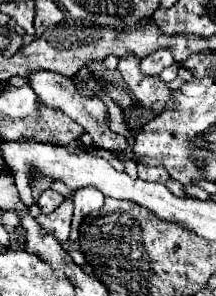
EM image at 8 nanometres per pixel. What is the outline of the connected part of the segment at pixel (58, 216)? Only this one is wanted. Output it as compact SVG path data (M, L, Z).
M73 196L65 198L63 204L55 212L47 216L39 216L37 222L43 226L45 232L53 232L61 242L65 242L69 238L71 218L73 218Z

